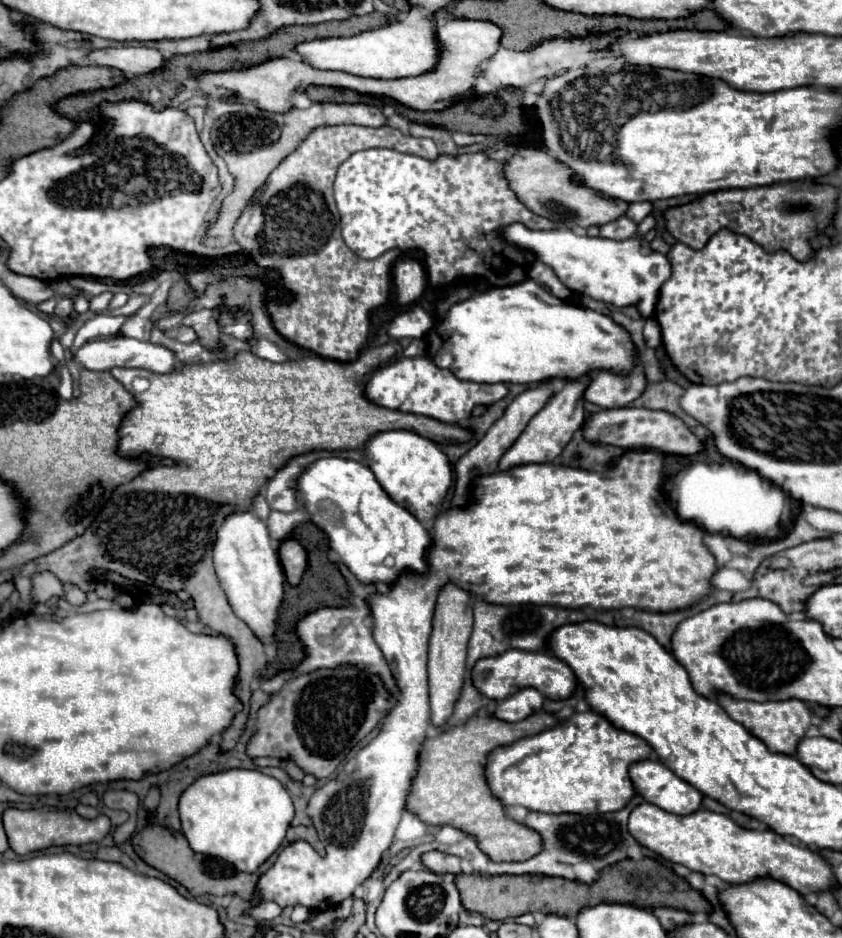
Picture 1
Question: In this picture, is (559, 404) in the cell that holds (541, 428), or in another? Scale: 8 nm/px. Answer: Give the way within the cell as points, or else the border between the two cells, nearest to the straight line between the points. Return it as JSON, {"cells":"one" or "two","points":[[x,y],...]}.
{"cells":"one","points":[[545,414]]}

